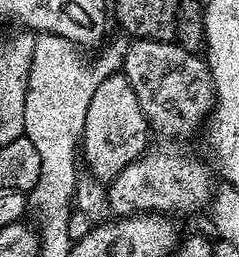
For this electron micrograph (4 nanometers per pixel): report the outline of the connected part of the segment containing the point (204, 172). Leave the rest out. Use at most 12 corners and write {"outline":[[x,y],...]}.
{"outline":[[135,40],[122,74],[154,141],[107,189],[112,215],[195,214],[191,154],[215,89],[175,42]]}

